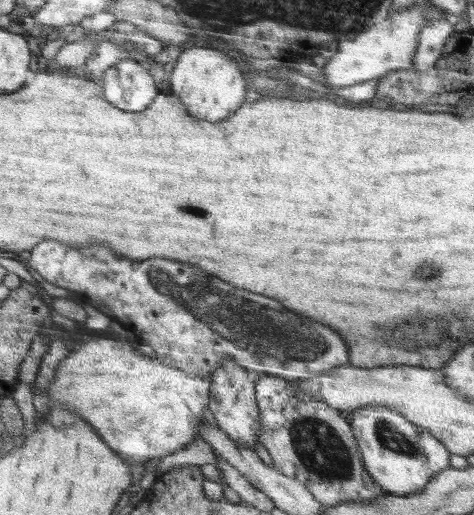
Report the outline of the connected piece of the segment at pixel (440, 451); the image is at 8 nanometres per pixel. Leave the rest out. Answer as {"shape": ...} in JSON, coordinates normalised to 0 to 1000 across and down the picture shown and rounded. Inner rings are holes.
{"shape":[[[774,786],[732,802],[743,817],[743,835],[759,862],[768,889],[768,909],[787,932],[816,951],[821,961],[846,963],[886,955],[909,938],[909,930],[939,911],[951,909],[951,876],[939,872],[903,835],[892,835],[852,804],[804,786]]]}

